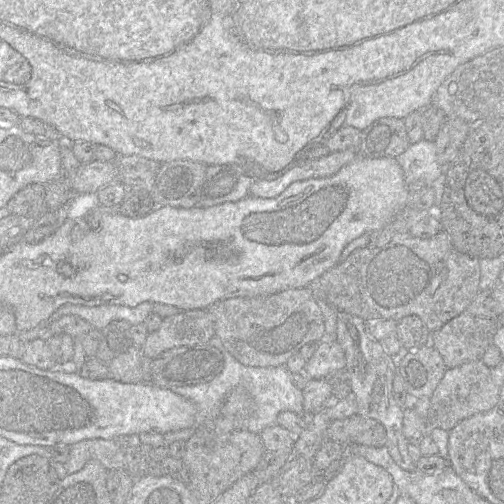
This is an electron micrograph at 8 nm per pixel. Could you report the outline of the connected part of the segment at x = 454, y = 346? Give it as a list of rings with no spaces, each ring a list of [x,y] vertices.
[[[462,312],[431,332],[430,344],[440,353],[447,369],[482,358],[498,329],[495,318]]]

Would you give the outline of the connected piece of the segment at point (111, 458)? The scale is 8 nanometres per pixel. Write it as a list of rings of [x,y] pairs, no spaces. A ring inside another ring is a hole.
[[[113,439],[84,440],[71,445],[69,458],[64,466],[68,474],[72,474],[93,459],[100,461],[107,470],[126,470],[125,449]]]

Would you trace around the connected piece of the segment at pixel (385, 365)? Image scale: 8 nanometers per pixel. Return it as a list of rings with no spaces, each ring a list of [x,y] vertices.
[[[347,312],[337,314],[336,340],[346,359],[345,369],[351,382],[351,395],[357,403],[357,415],[379,421],[386,429],[385,447],[395,463],[406,471],[416,470],[416,463],[408,454],[408,441],[403,435],[403,408],[393,397],[393,379],[397,374],[397,360],[386,353],[380,341],[366,333],[365,321]]]

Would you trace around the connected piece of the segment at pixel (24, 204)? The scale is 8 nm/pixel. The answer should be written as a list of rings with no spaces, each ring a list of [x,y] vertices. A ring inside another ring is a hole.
[[[33,183],[17,192],[6,206],[12,214],[38,219],[48,211],[45,195],[45,184]]]

